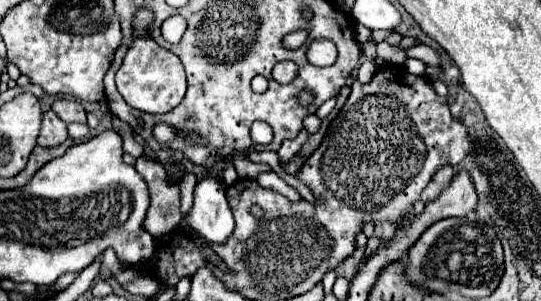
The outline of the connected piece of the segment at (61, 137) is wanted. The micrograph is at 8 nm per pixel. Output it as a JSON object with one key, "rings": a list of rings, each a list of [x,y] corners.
{"rings":[[[51,109],[45,111],[37,145],[41,145],[41,147],[55,147],[55,145],[63,143],[67,137],[69,137],[67,135],[67,125]]]}

